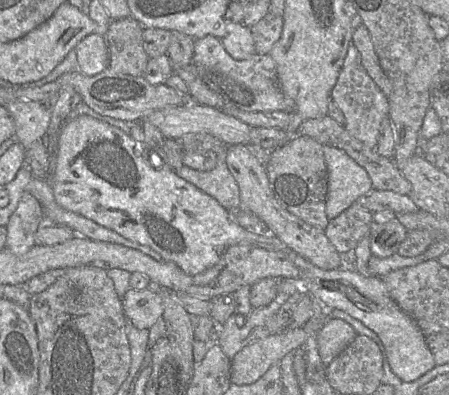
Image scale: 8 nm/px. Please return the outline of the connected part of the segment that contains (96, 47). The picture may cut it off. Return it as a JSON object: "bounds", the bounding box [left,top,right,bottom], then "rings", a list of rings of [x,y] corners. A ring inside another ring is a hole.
{"bounds":[75,33,108,76],"rings":[[[92,33],[83,38],[75,47],[77,69],[82,74],[94,76],[108,67],[108,47],[105,36]]]}

